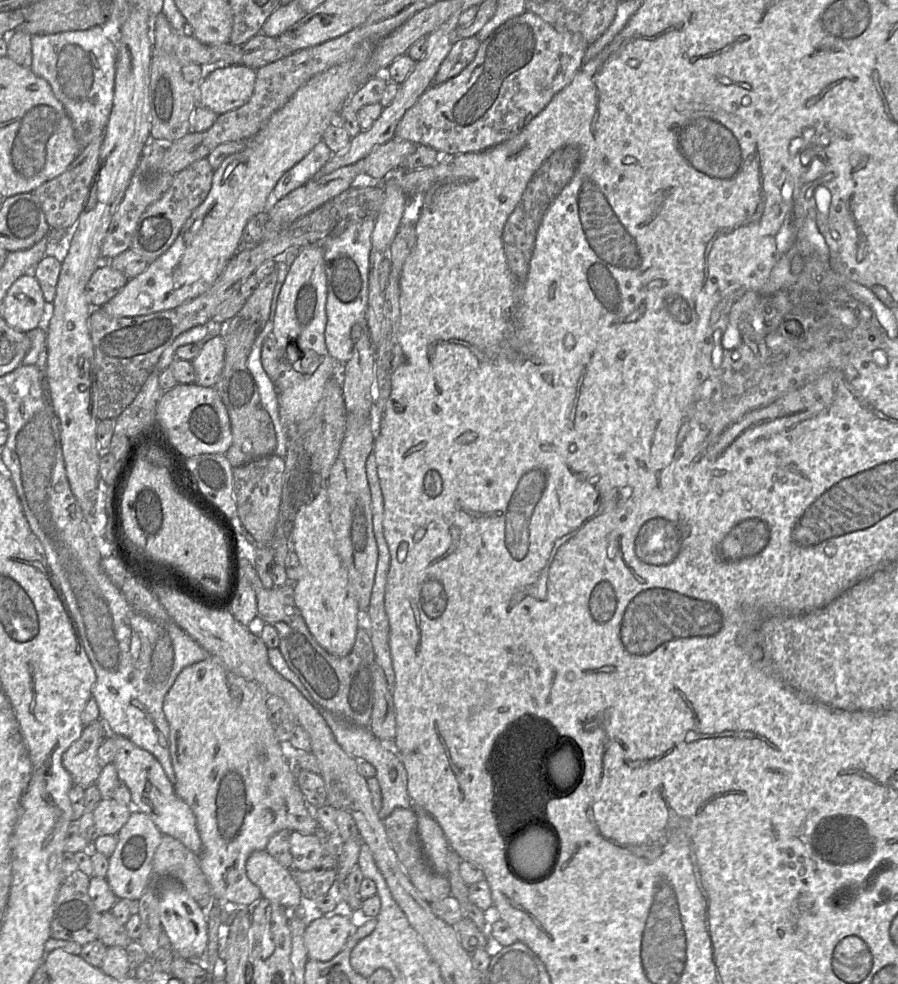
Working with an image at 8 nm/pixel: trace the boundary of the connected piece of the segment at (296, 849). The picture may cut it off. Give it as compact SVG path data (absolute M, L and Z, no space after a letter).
M292 831L289 840L292 867L298 870L310 871L314 869L325 854L324 841L319 833L304 835Z

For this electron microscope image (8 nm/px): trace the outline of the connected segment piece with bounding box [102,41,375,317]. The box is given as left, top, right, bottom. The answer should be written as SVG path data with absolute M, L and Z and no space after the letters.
M364 41L356 49L352 58L313 76L267 120L254 136L246 141L246 147L242 151L228 155L218 168L213 169L208 195L185 221L174 242L154 262L149 263L144 272L129 279L126 285L102 306L104 311L115 317L148 315L175 308L206 292L217 280L227 263L242 248L241 236L247 222L267 209L268 197L280 177L323 140L327 127L333 121L338 121L342 107L347 104L354 91L365 82L365 64L374 46L375 43L372 41Z

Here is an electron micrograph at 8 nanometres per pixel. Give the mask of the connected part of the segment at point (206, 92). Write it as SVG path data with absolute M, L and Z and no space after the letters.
M240 65L212 66L198 89L198 105L221 115L245 104L254 91L256 70Z

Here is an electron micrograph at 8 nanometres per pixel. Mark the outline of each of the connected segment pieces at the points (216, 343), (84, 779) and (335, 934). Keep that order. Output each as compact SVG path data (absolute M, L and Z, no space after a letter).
M221 336L206 341L199 354L191 361L195 371L195 384L203 387L214 387L223 365L225 344Z
M101 720L83 728L80 737L62 755L62 765L70 774L73 785L86 789L95 784L100 772L97 751L110 734Z
M357 912L324 915L309 924L304 932L304 944L309 959L328 961L345 946L355 929Z

